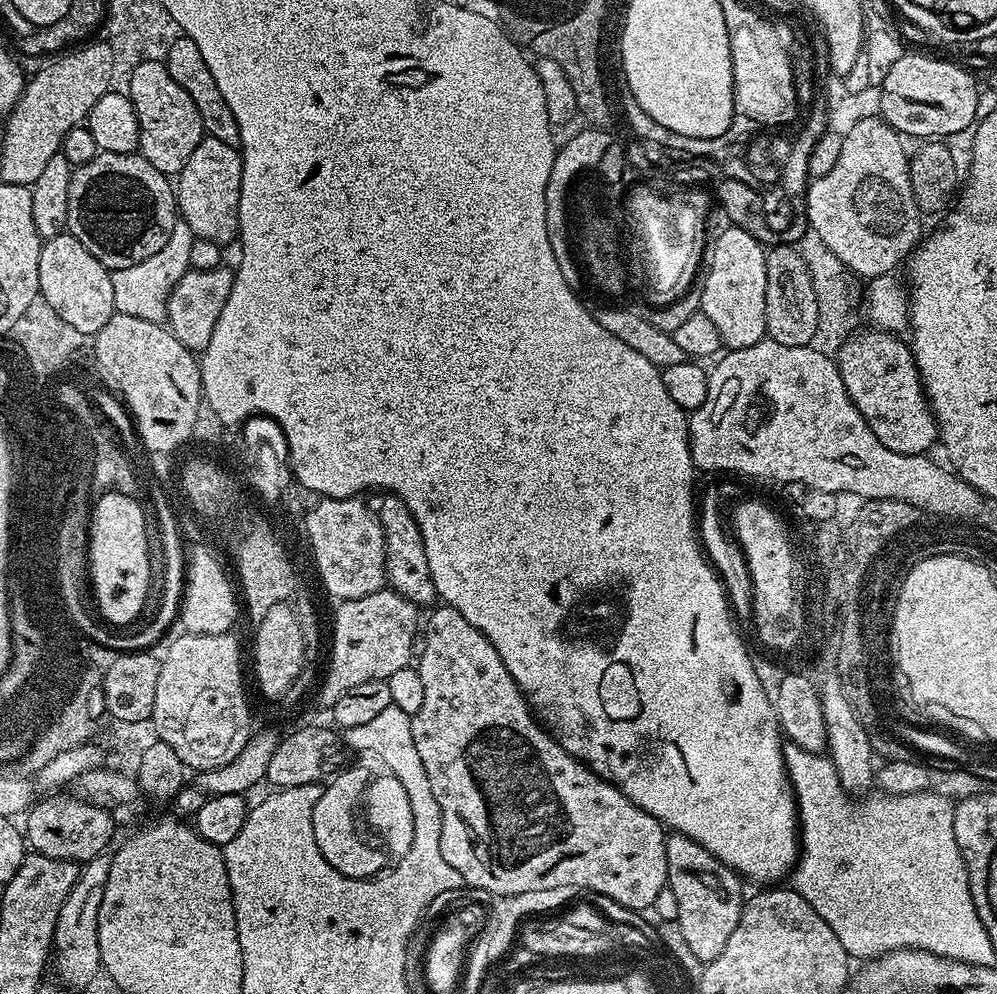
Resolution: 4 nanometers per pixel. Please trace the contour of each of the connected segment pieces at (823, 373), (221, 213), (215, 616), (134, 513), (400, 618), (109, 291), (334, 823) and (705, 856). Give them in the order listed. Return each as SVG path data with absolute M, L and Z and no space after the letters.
M765 338L754 342L754 346L725 351L716 362L708 374L706 402L688 416L692 462L700 461L707 474L716 474L722 467L744 469L744 472L755 472L762 482L766 479L802 482L814 490L849 492L852 496L861 496L864 502L897 499L928 512L932 518L977 512L974 508L956 506L958 474L954 482L942 482L942 476L934 476L937 461L931 455L894 454L894 450L886 450L886 446L874 438L874 430L870 430L866 418L858 414L846 394L846 386L842 386L842 374L835 359L819 352L816 346L782 346L782 342Z
M205 135L204 141L190 154L186 166L175 177L176 206L179 219L190 226L197 240L209 240L221 246L235 241L240 234L238 198L242 190L242 156L234 146Z
M207 547L196 548L187 553L184 573L184 594L180 598L178 624L184 632L190 634L222 634L235 629L236 615L242 612L238 602L238 592L232 589L232 580L221 573L220 557Z
M105 491L95 502L92 504L92 507L96 510L96 528L90 533L90 539L88 542L88 554L87 554L87 563L90 565L90 574L92 570L92 592L96 595L96 604L100 607L100 612L105 616L107 623L112 626L127 626L126 624L130 623L136 615L144 608L144 603L148 600L148 587L151 586L152 582L154 583L154 560L153 557L148 556L144 552L144 535L146 535L150 530L150 524L144 521L143 516L140 514L140 504L136 500L131 500L127 496L127 491Z
M388 586L362 598L339 601L335 606L337 608L336 617L332 620L332 653L328 656L328 673L320 684L320 700L325 706L336 704L338 698L346 694L346 690L354 690L354 686L359 686L361 682L388 680L396 671L411 665L414 649L418 644L418 629L422 624L422 612L418 605L407 600L402 594L392 591Z
M61 234L41 243L38 258L40 296L58 318L84 335L95 337L96 332L110 322L112 313L116 311L111 277L111 271L102 266L102 262L98 262L98 258L94 258L94 254L90 254L90 250L78 242L78 238Z
M352 766L333 778L321 789L311 814L314 840L318 850L334 869L344 877L355 880L372 879L379 875L387 865L387 853L381 847L374 847L364 842L356 830L356 810L359 811L366 787L372 779L372 773L364 766Z
M669 835L666 839L668 859L668 888L674 892L678 902L676 921L686 938L686 946L702 963L709 964L722 950L738 926L738 918L744 909L746 891L740 883L741 877L730 866L726 866L710 850L688 836Z

